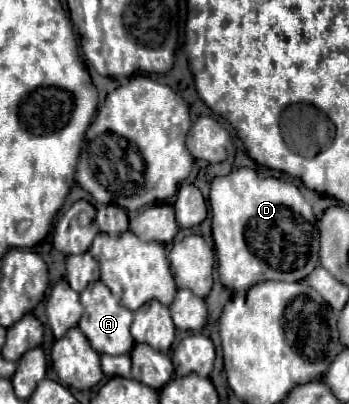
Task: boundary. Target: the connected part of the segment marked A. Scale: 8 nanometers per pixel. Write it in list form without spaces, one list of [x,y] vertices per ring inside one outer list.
[[[101,280],[89,284],[81,292],[81,304],[85,308],[85,314],[79,320],[79,330],[87,336],[87,340],[99,354],[129,354],[133,350],[135,340],[129,332],[133,322],[133,312],[123,308],[119,304],[119,298]]]

